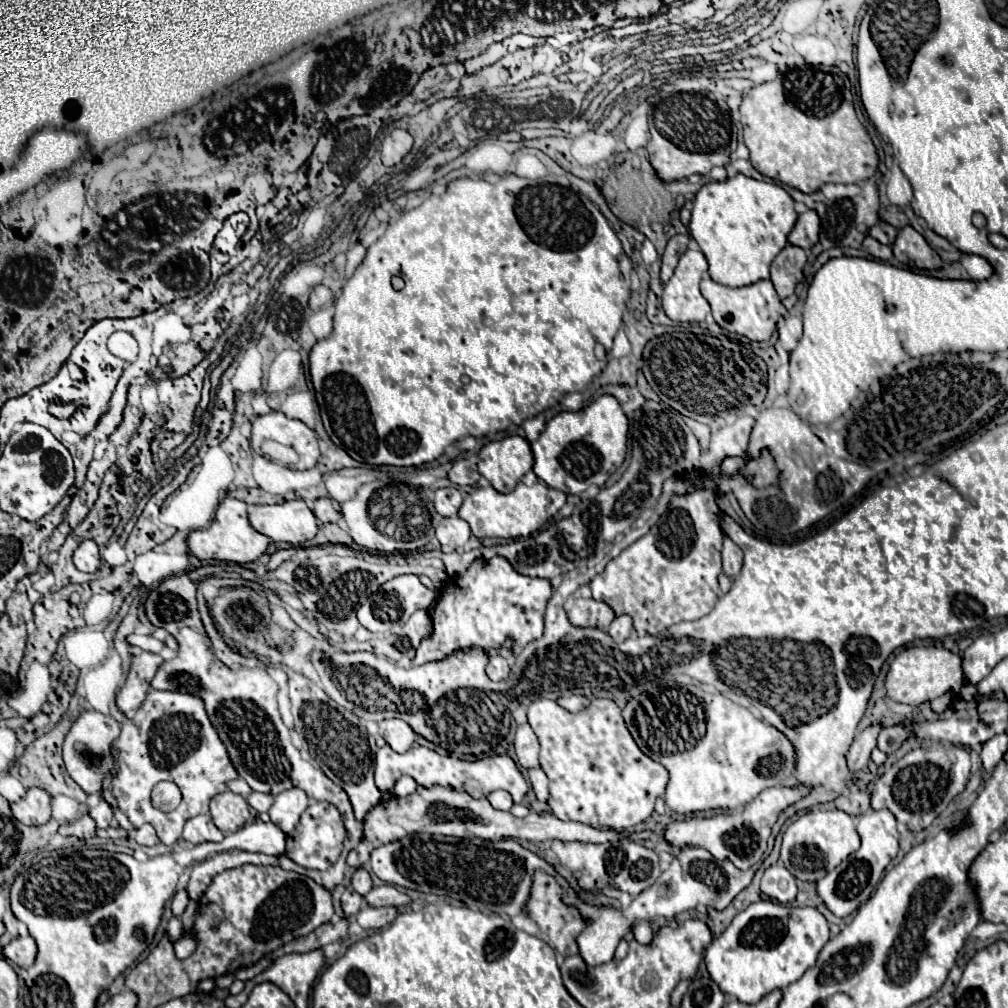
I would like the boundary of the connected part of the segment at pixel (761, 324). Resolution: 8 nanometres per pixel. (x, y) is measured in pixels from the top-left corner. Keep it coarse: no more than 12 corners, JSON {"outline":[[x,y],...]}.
{"outline":[[704,274],[700,290],[722,330],[770,340],[770,280],[730,288]]}

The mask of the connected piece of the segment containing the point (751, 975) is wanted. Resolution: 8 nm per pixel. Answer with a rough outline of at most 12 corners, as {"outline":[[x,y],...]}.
{"outline":[[754,902],[706,950],[724,994],[756,1004],[816,964],[816,908]]}

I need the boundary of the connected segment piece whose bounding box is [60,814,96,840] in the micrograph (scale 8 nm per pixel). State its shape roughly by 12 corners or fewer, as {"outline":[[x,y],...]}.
{"outline":[[86,814],[62,826],[62,834],[86,840],[96,834],[96,822]]}

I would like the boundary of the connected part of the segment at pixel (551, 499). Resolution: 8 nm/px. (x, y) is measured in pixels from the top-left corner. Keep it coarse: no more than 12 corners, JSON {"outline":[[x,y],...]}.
{"outline":[[542,482],[468,494],[476,538],[528,538],[566,504]]}

